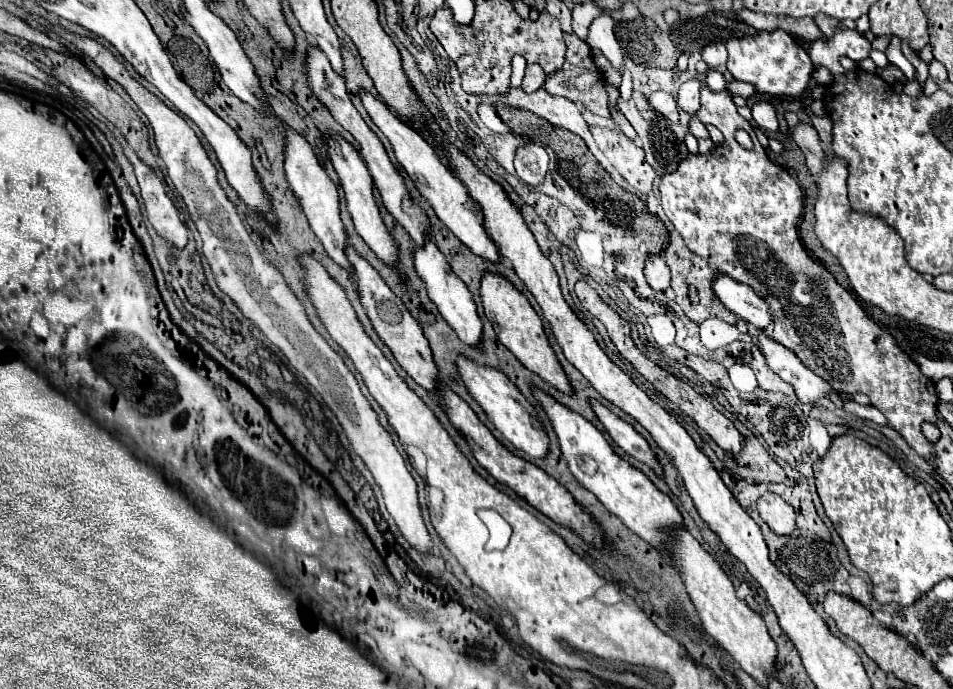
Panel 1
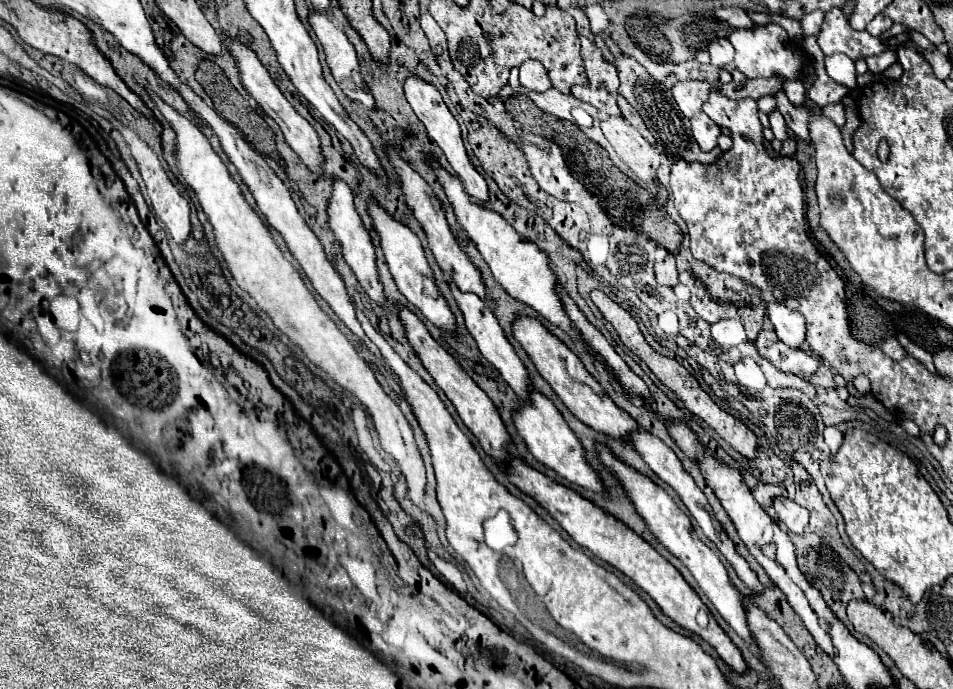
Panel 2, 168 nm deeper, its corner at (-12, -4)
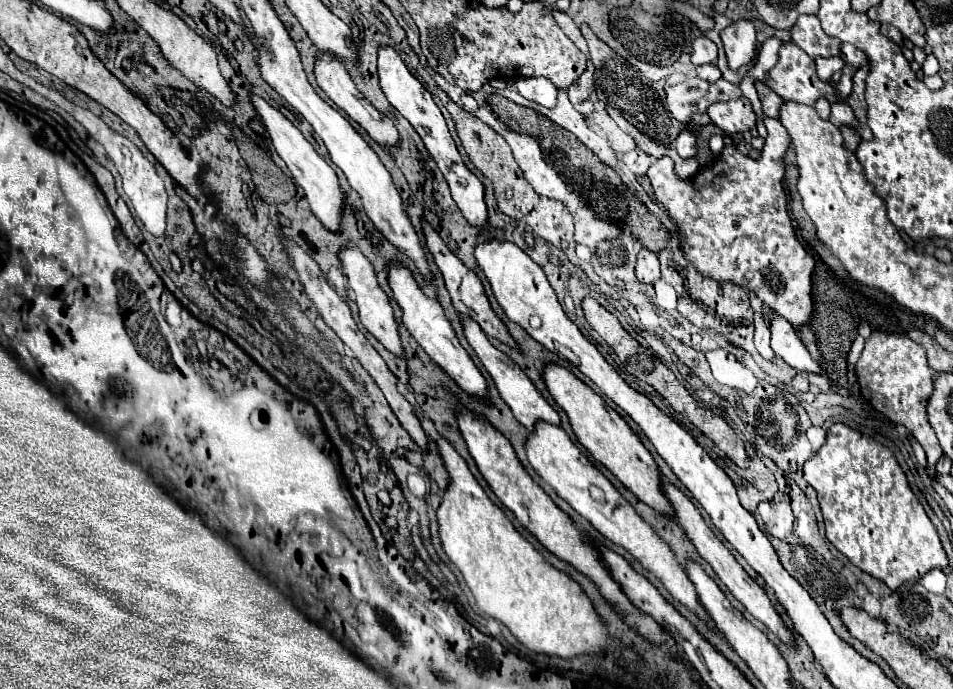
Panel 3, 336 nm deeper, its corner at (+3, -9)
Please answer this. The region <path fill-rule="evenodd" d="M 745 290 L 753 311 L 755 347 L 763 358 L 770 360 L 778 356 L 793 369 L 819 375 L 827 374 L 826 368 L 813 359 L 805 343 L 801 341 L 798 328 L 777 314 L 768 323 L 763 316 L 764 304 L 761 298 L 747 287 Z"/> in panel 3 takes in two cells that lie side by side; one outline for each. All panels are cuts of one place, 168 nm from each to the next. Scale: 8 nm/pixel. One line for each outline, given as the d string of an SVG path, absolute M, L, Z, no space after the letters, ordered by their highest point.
M745 288L750 302L750 308L753 311L754 320L754 343L757 351L765 359L773 359L775 357L775 352L771 348L770 344L770 324L763 316L762 307L764 304L761 302L761 298L757 297L753 290Z
M774 314L770 321L770 344L775 356L781 357L793 369L807 373L827 374L826 368L819 364L801 341L798 328L787 319Z

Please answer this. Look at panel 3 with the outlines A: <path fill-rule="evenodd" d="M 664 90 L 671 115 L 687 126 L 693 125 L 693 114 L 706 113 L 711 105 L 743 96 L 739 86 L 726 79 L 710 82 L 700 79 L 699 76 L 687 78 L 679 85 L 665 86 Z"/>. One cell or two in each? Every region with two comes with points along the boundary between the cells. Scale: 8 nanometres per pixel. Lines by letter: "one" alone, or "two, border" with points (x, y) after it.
A: one

